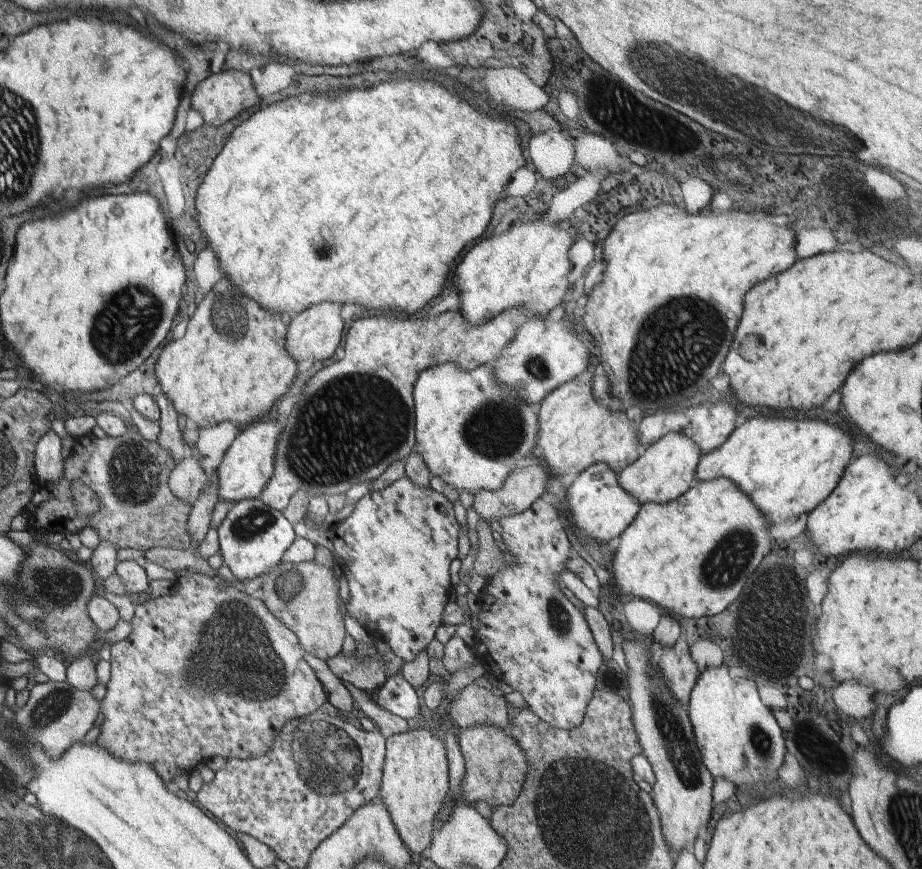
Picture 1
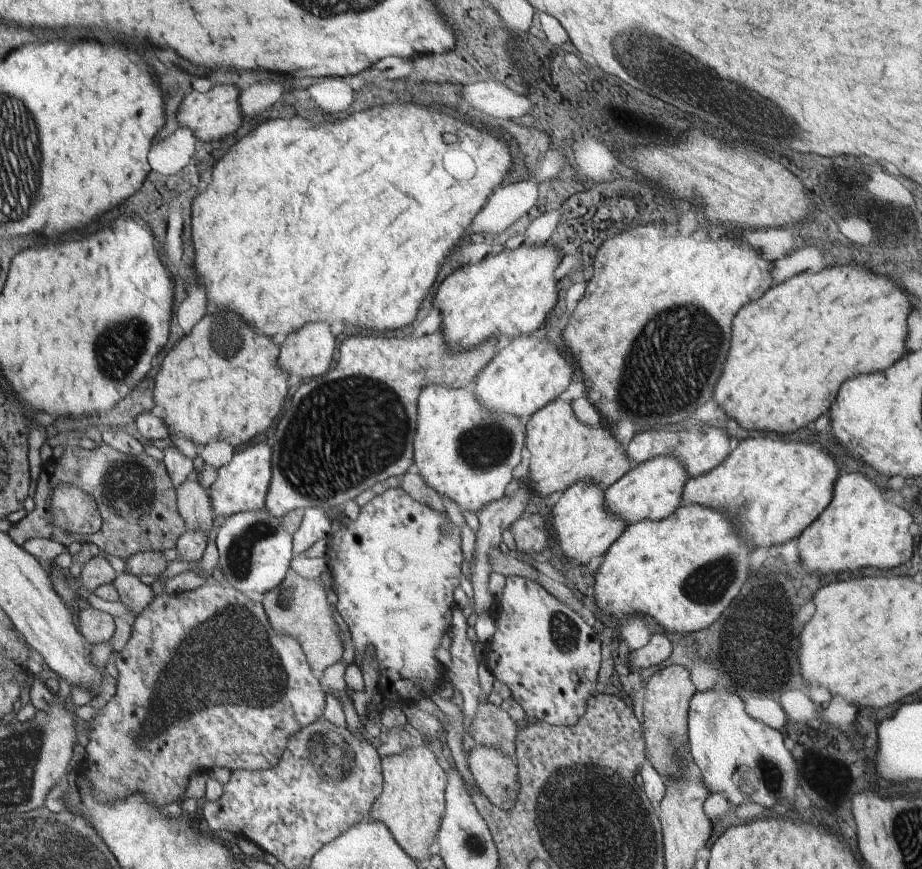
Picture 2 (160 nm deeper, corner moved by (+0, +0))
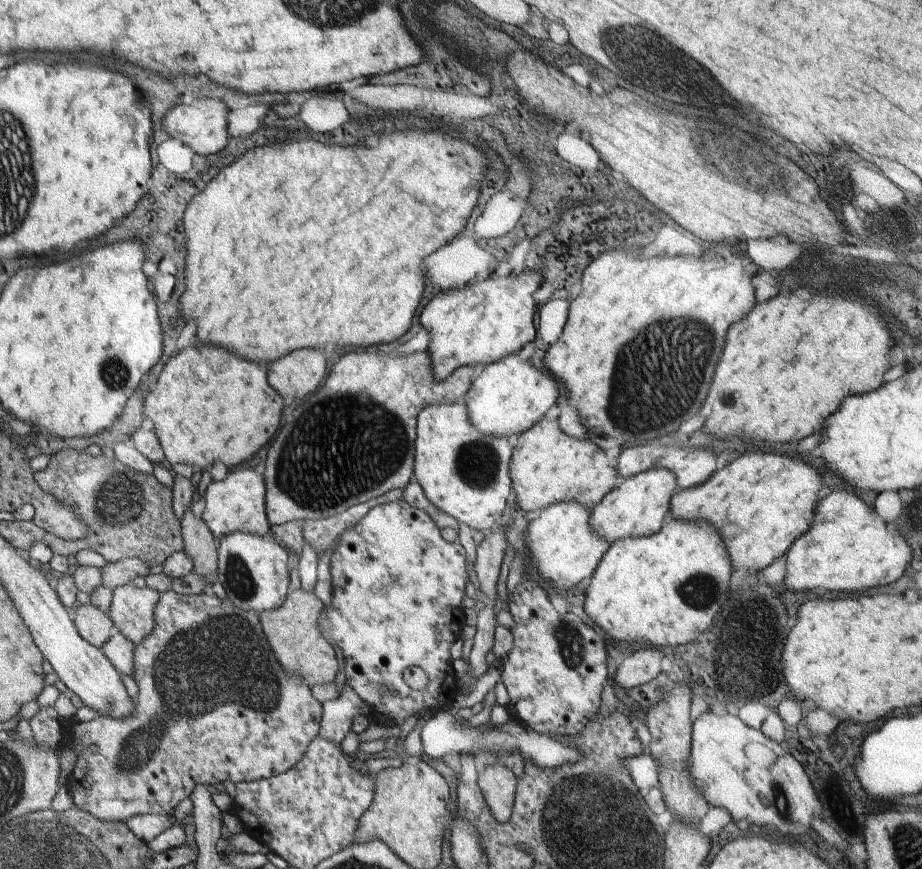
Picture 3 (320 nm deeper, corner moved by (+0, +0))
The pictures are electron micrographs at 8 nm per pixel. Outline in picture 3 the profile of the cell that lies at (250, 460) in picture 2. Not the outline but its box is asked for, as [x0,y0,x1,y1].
[201,466,271,539]

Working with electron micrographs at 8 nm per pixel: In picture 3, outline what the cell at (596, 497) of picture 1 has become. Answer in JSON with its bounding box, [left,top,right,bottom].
[525,501,610,594]

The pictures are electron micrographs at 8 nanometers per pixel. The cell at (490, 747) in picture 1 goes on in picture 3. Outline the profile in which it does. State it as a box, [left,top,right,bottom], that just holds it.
[477,762,517,824]

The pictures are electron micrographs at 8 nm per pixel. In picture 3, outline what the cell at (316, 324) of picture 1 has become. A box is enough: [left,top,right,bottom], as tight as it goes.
[267,348,326,400]

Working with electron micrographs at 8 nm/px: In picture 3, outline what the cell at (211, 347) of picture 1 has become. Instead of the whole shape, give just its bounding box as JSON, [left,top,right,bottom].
[143,348,282,470]

